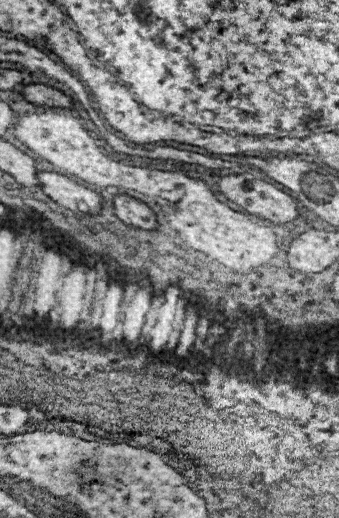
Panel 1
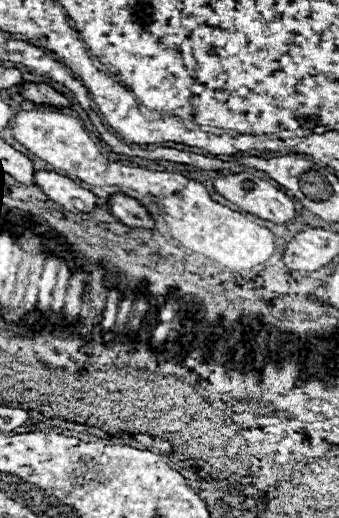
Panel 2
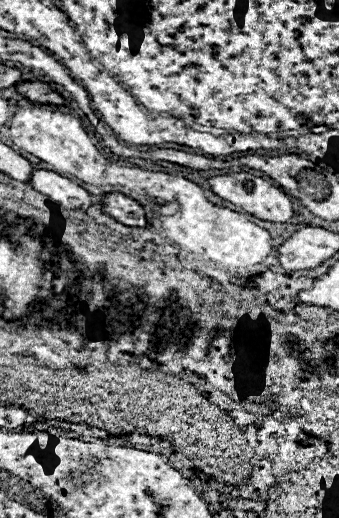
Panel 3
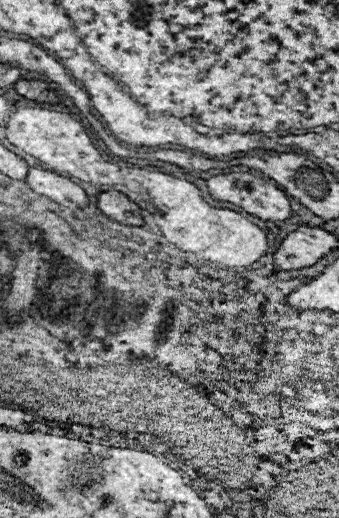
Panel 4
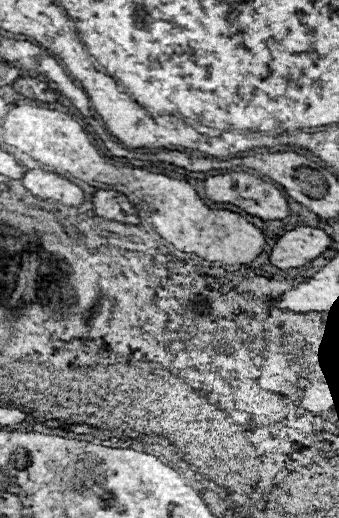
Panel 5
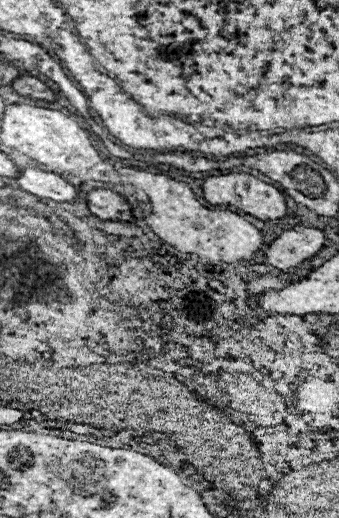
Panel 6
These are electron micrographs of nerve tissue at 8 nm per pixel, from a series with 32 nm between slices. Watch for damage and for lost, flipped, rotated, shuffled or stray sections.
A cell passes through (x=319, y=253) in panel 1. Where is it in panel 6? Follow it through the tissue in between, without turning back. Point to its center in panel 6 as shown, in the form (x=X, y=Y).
(x=300, y=244)

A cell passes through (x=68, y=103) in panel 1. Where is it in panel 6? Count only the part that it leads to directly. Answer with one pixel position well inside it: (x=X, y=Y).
(x=28, y=86)

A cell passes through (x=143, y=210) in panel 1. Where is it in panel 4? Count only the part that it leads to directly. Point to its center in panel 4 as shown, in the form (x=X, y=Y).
(x=117, y=206)

